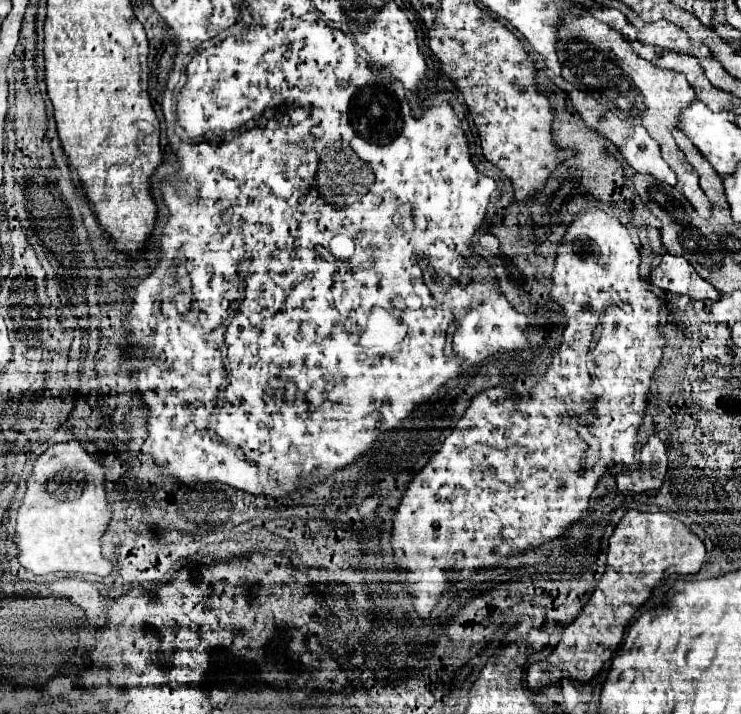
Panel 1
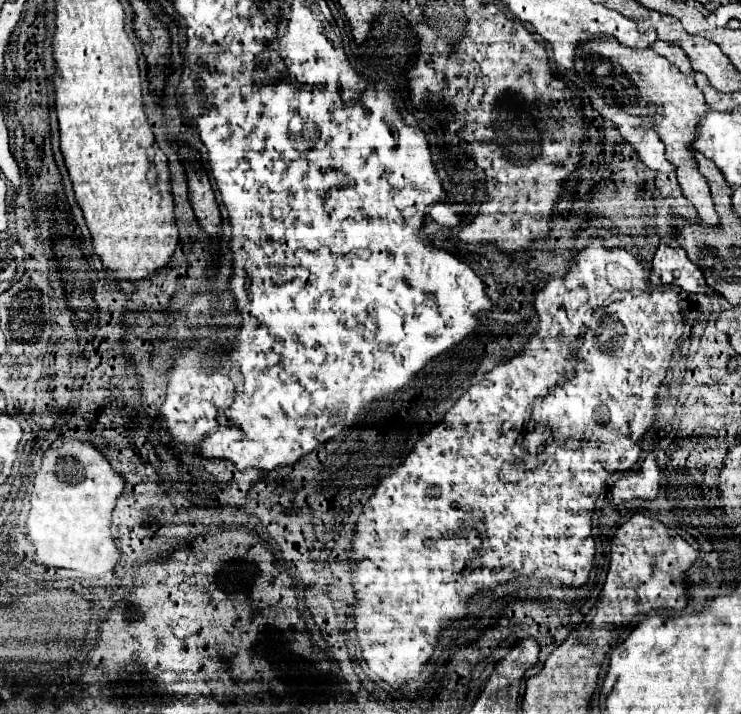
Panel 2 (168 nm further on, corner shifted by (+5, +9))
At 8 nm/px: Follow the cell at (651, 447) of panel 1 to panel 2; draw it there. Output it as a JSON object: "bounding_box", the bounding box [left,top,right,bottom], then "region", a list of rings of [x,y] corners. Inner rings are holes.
{"bounding_box":[611,452,659,506],"region":[[[651,452],[651,454],[647,454],[647,458],[637,474],[625,476],[615,482],[615,486],[611,488],[611,494],[613,494],[615,506],[619,506],[633,498],[653,500],[657,496],[657,490],[659,490],[659,468],[657,468],[655,456]]]}

